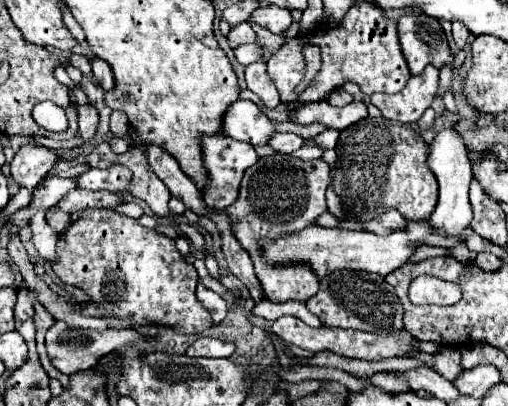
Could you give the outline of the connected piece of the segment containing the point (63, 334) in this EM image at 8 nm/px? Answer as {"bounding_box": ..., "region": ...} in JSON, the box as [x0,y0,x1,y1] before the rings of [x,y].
{"bounding_box":[45,321,143,375],"region":[[[57,321],[47,331],[45,347],[47,347],[47,355],[51,359],[51,365],[55,369],[59,369],[61,373],[65,373],[65,375],[73,375],[77,371],[85,371],[85,369],[95,367],[101,357],[113,353],[119,347],[125,347],[129,343],[135,343],[137,339],[143,339],[143,337],[139,337],[133,329],[123,329],[123,331],[107,329],[107,331],[99,333],[99,331],[91,331],[91,329],[75,329],[75,327],[69,327],[63,321]]]}

